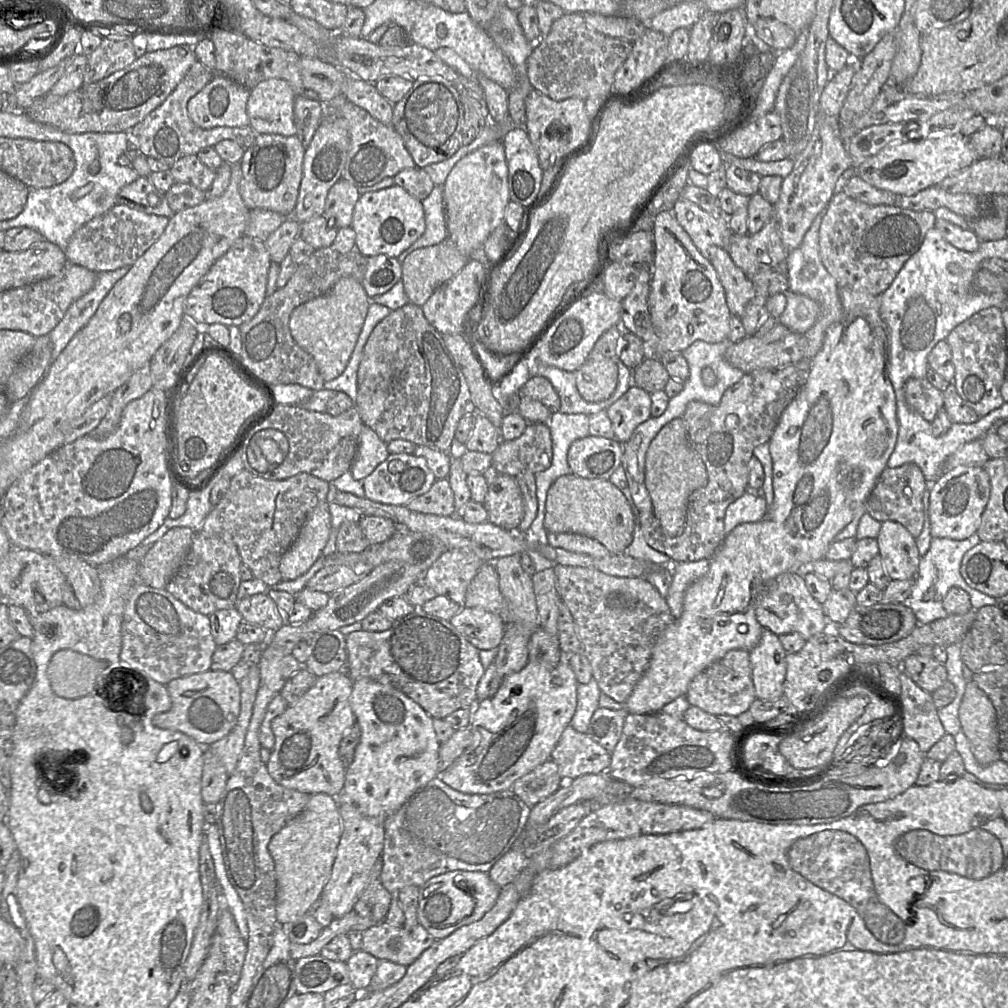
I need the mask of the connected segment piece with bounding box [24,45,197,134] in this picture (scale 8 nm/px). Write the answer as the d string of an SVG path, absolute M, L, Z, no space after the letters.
M188 45L146 52L126 68L97 82L82 85L65 96L50 96L48 93L24 112L33 120L66 133L125 132L160 106L196 61L194 48Z

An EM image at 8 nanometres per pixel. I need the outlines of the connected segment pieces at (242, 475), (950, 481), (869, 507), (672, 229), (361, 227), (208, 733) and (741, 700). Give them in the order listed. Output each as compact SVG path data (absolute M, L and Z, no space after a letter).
M243 470L231 478L230 486L223 499L213 506L207 515L200 533L206 537L218 538L236 546L242 564L247 566L255 579L269 587L282 581L279 570L283 554L294 543L309 513L320 503L326 502L329 482L310 474L300 473L284 480L267 480L253 476Z
M956 466L929 483L929 519L932 538L965 540L975 534L990 495L990 481L983 467Z
M906 463L895 468L886 467L865 502L865 511L879 522L898 522L917 538L924 524L923 494L926 489L927 482L916 464Z
M663 211L654 217L653 260L655 271L650 283L648 306L656 344L648 346L646 358L659 358L663 352L682 352L693 342L702 340L719 343L728 338L732 314L727 306L725 291L711 262L702 255L674 214Z
M394 184L360 195L354 207L351 226L356 233L356 249L364 256L385 254L398 257L424 233L424 208L419 199Z
M209 670L192 674L169 682L166 689L172 706L169 711L153 717L155 727L181 732L207 747L225 737L235 726L240 713L240 687L230 672Z
M743 649L728 651L690 682L684 697L691 706L698 707L715 716L732 715L737 717L748 711L756 699L749 651Z

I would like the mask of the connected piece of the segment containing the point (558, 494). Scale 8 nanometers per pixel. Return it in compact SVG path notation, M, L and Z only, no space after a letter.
M568 474L556 479L547 492L546 532L581 534L597 540L611 553L623 554L633 540L635 527L636 516L629 501L609 480Z

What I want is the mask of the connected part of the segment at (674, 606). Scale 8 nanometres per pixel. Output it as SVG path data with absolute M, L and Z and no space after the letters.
M711 558L694 562L679 562L671 566L672 583L666 596L666 602L675 619L682 614L686 590L708 572L710 560Z

